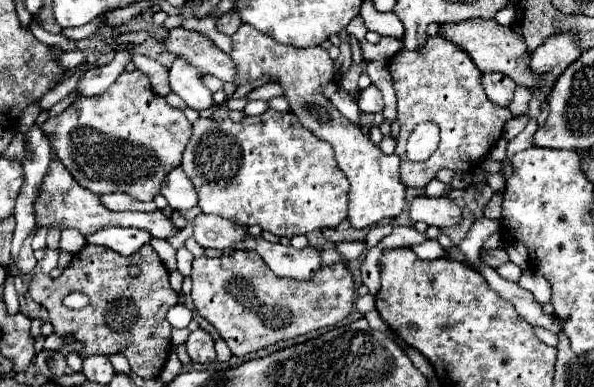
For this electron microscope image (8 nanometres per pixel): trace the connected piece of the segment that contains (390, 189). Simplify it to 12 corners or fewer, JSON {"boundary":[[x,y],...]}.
{"boundary":[[242,24],[236,86],[270,76],[290,112],[334,148],[354,228],[406,208],[400,158],[342,116],[322,88],[324,48],[284,46]]}

